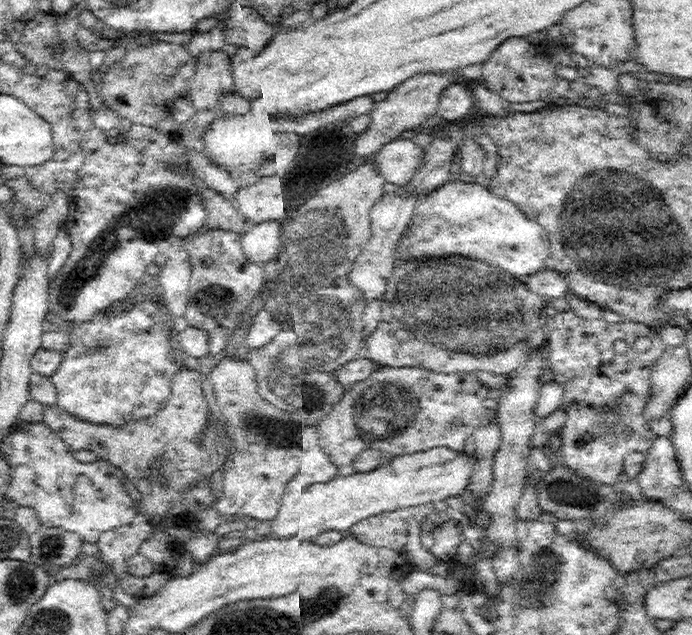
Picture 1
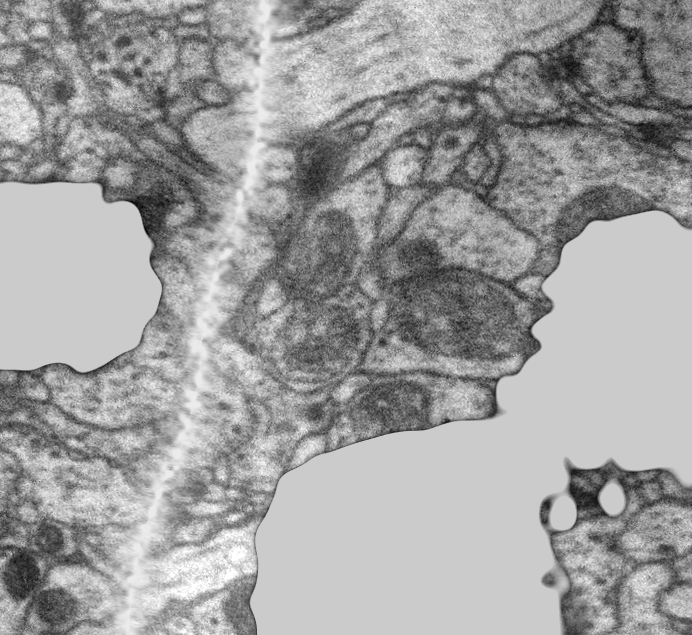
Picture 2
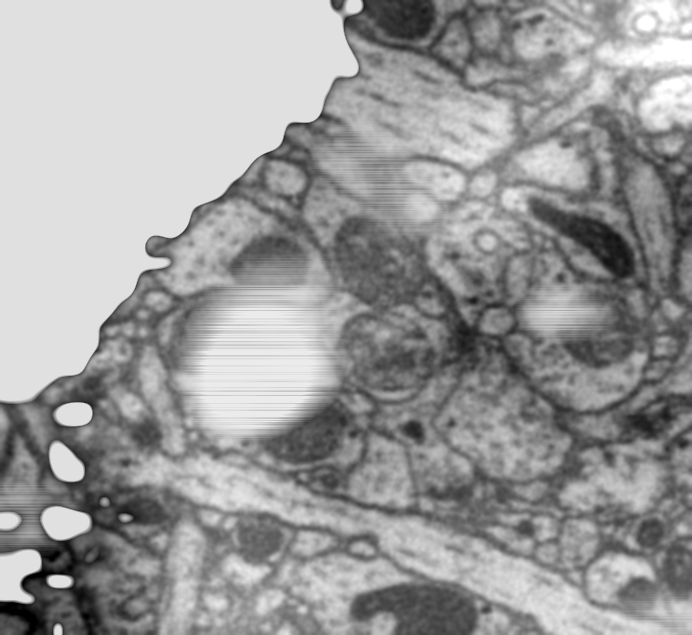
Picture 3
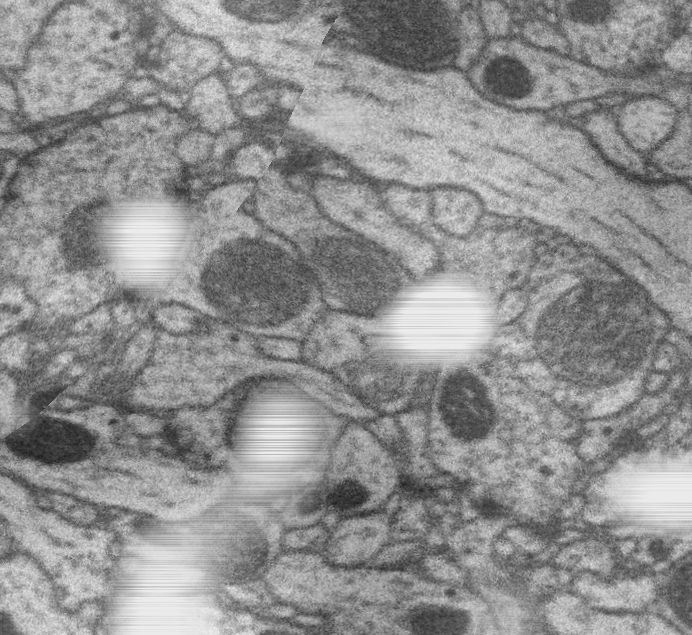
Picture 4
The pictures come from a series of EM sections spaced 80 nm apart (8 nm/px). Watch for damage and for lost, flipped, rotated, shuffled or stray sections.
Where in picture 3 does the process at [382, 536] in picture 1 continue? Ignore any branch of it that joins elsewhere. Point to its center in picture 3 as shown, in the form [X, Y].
[307, 542]

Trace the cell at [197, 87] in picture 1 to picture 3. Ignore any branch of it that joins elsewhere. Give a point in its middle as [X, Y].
[486, 29]

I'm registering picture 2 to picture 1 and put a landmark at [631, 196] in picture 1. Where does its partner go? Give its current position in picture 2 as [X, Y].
[625, 205]

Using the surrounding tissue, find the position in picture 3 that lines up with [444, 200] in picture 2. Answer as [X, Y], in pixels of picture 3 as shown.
[242, 213]

